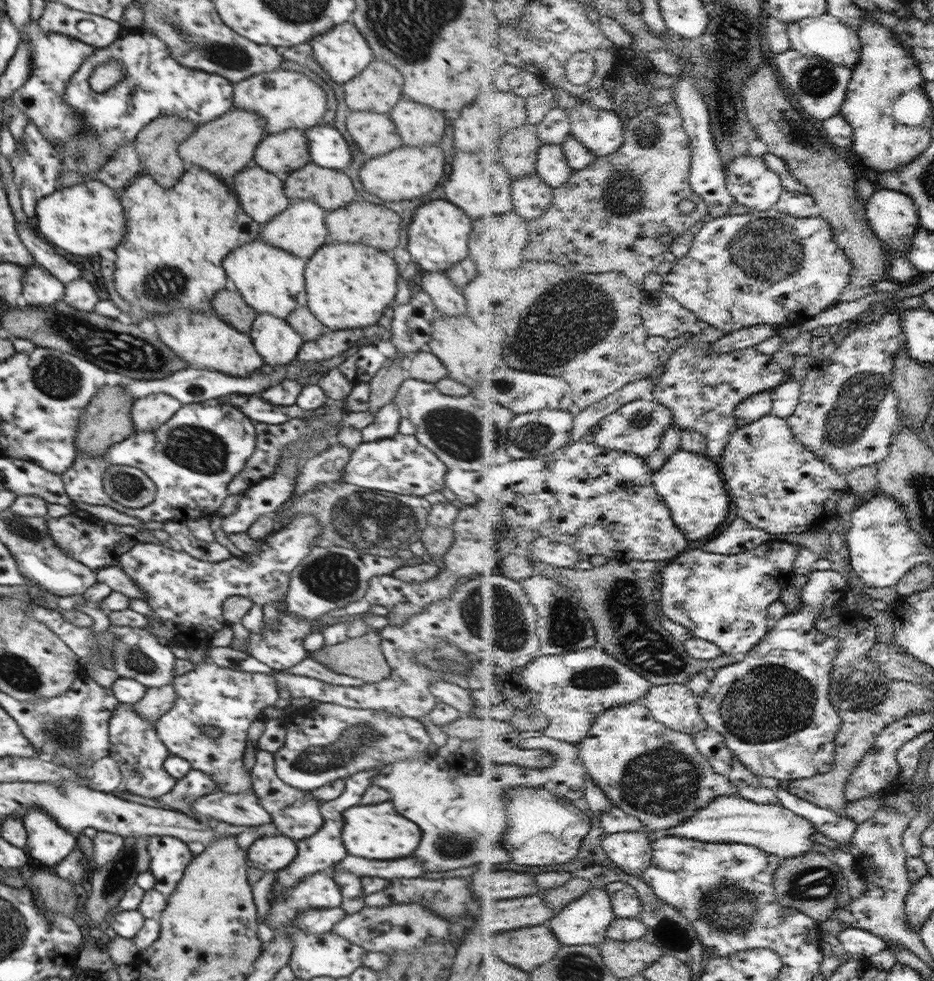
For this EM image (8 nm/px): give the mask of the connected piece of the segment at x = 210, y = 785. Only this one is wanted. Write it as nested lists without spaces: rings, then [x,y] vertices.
[[[192,769],[186,776],[177,779],[170,792],[155,799],[162,802],[160,806],[166,806],[170,810],[184,813],[192,810],[194,800],[198,800],[214,790],[217,790],[217,784],[212,780],[210,774]]]

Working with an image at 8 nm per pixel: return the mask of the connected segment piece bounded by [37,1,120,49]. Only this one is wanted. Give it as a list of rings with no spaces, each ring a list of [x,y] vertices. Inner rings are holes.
[[[45,2],[42,17],[37,21],[44,33],[60,33],[80,40],[94,48],[106,48],[119,37],[120,24],[94,14],[74,10],[60,2]]]

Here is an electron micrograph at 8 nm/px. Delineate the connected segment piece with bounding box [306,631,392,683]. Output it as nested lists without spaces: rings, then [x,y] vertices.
[[[372,631],[355,639],[324,646],[306,657],[314,657],[328,669],[340,674],[376,683],[390,676],[392,669],[382,652],[380,632]]]

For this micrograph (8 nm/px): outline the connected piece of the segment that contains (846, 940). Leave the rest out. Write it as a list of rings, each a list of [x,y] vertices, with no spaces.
[[[847,928],[840,934],[839,941],[843,950],[863,958],[871,958],[889,948],[884,938],[862,928]]]

